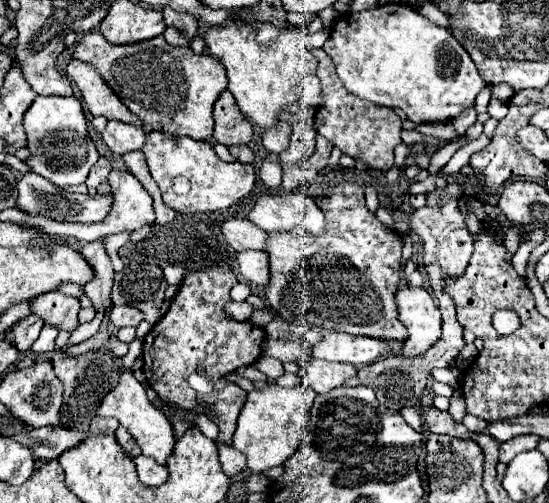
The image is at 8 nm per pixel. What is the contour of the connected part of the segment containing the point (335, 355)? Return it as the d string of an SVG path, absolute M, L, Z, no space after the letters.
M330 332L318 342L312 350L314 358L330 360L330 362L346 362L346 364L372 364L390 354L390 344L386 340L368 338L368 336L352 336Z

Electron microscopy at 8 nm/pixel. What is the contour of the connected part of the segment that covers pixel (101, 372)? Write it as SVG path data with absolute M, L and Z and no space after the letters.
M64 350L60 352L52 352L52 366L56 376L60 378L62 386L64 386L64 404L62 404L62 416L60 416L60 426L64 428L72 428L78 432L88 432L90 428L90 420L94 418L102 398L106 392L110 392L110 388L118 382L120 374L116 372L116 362L110 354L102 354L102 352L86 352L78 358L66 358Z

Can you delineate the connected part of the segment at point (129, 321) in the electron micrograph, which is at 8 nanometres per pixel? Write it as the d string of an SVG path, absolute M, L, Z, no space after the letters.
M112 306L110 314L108 314L110 322L116 326L116 328L124 328L124 326L138 326L144 316L140 310L132 308L132 306Z

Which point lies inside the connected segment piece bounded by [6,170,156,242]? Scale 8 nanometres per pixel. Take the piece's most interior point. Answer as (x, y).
(132, 209)

